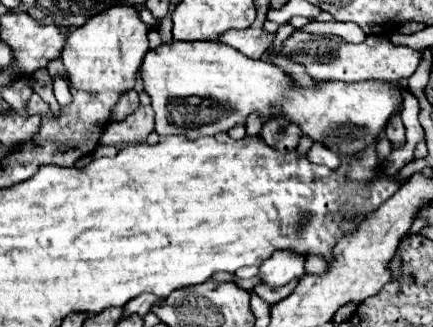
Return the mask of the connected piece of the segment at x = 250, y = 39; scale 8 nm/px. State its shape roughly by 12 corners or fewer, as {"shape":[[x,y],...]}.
{"shape":[[253,27],[223,33],[219,43],[263,59],[273,37]]}

